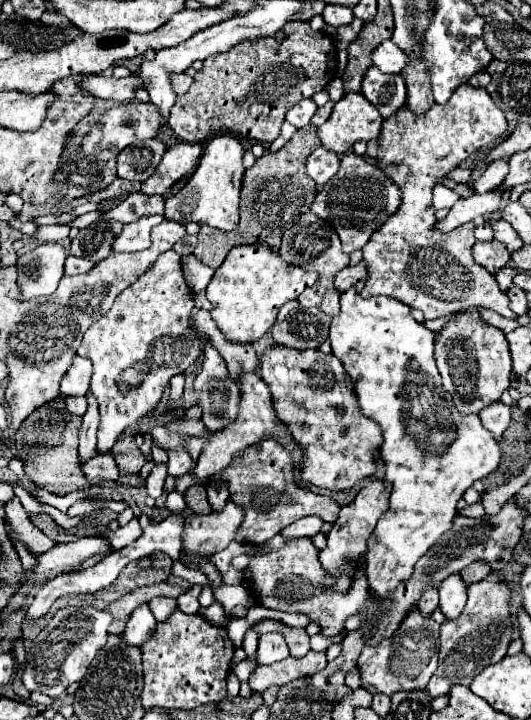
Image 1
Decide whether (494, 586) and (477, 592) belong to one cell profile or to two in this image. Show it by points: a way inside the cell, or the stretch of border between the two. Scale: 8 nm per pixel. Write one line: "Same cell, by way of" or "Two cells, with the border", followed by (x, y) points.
Same cell, by way of (485, 587)

